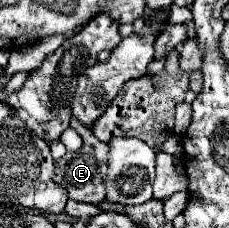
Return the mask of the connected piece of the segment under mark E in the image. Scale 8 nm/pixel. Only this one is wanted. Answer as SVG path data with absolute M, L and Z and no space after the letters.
M84 128L84 132L78 134L84 138L84 146L78 152L66 152L60 160L56 160L56 172L52 178L58 186L66 190L70 200L98 204L104 200L104 172L106 172L108 144L100 142L88 128Z

